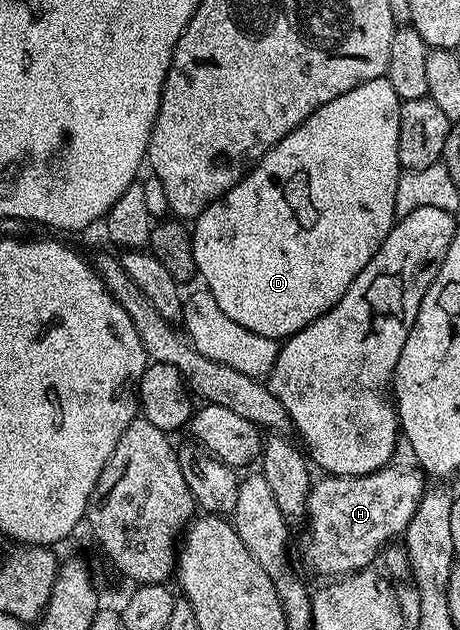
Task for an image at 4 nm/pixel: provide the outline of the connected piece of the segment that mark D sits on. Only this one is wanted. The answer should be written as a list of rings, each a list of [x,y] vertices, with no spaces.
[[[385,77],[366,81],[350,93],[342,93],[342,97],[334,97],[334,101],[326,101],[302,125],[298,125],[278,145],[274,145],[260,158],[256,166],[250,168],[248,174],[231,187],[218,201],[214,201],[202,214],[197,215],[191,228],[192,244],[194,245],[194,261],[199,278],[204,278],[203,286],[212,294],[214,301],[218,301],[218,309],[230,317],[230,321],[238,321],[242,329],[250,329],[250,333],[258,333],[262,337],[270,337],[283,341],[288,336],[298,333],[304,327],[309,327],[318,317],[335,307],[336,303],[350,289],[350,285],[370,265],[374,253],[386,241],[392,224],[396,222],[396,194],[402,168],[398,161],[398,117],[400,116],[401,100],[398,93],[394,93],[394,85]]]

